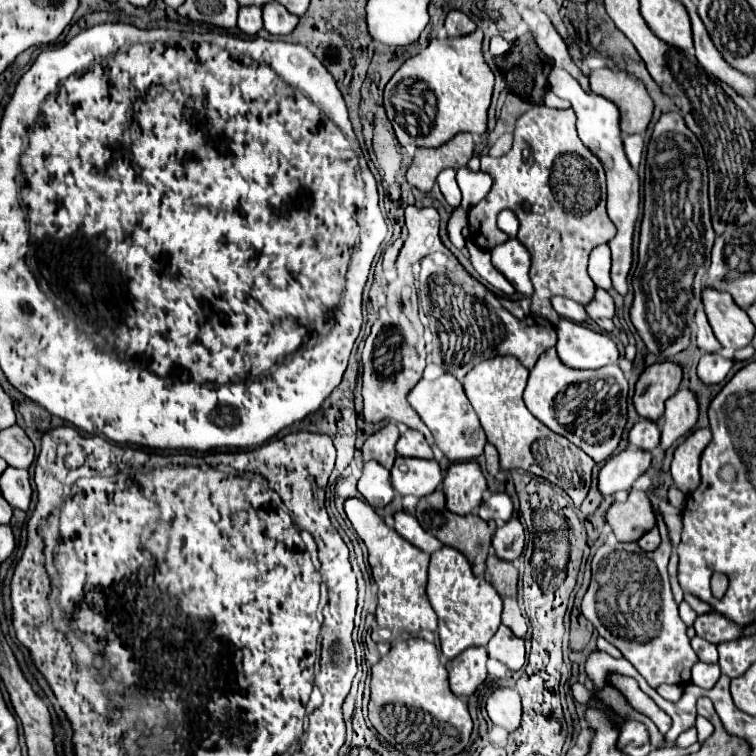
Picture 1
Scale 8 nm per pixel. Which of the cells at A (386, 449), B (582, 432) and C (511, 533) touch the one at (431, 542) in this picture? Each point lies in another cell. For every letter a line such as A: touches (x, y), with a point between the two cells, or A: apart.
A: apart
B: apart
C: apart

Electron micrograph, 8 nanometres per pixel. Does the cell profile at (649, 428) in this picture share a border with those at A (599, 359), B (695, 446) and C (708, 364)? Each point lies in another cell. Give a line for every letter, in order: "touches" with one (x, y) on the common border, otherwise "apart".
A: apart
B: apart
C: apart

